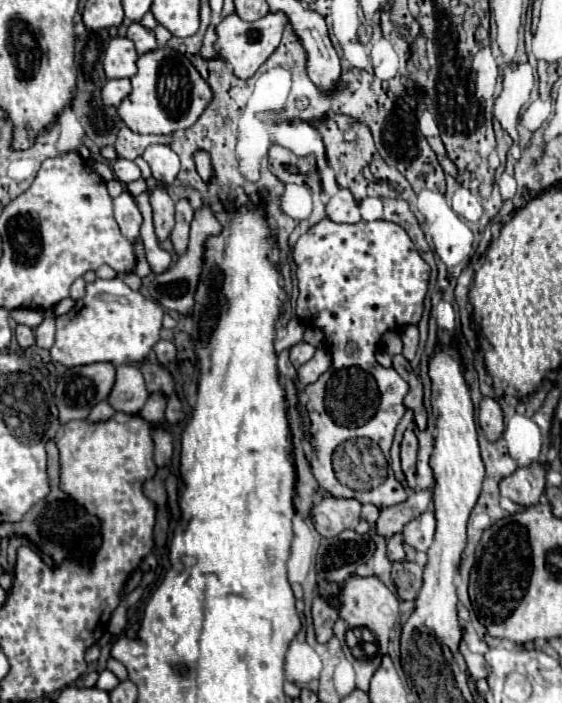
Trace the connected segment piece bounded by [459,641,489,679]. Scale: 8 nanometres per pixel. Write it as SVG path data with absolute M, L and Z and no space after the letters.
M461 641L461 645L459 645L459 653L463 655L463 659L465 659L465 663L467 663L467 669L469 669L471 677L481 679L481 677L487 677L487 675L489 675L485 657L479 655L479 653L471 653L471 651L467 649L467 643L465 643L465 641Z

